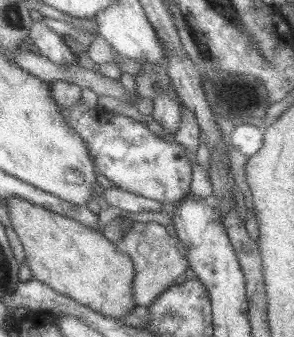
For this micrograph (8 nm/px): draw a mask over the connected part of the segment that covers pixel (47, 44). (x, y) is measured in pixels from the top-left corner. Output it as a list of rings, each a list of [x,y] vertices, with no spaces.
[[[42,20],[30,26],[29,41],[37,46],[39,54],[55,64],[76,64],[79,58],[65,44],[64,38],[49,29]]]

